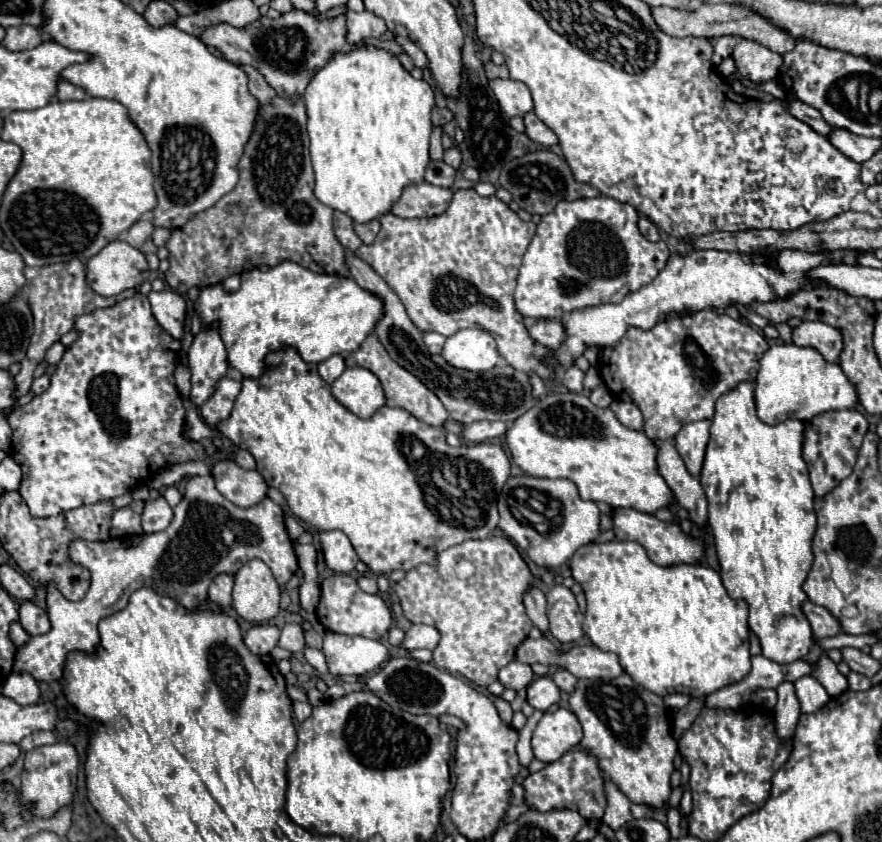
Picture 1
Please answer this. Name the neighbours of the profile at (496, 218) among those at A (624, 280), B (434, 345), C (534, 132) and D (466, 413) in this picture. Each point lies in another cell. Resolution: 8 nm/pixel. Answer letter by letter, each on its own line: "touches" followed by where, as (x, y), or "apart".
A: touches (518, 273)
B: touches (436, 332)
C: apart
D: touches (389, 288)

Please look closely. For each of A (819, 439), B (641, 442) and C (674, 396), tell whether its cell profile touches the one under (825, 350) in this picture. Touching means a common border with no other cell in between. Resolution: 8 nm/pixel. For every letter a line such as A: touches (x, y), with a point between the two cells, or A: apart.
A: apart
B: apart
C: apart

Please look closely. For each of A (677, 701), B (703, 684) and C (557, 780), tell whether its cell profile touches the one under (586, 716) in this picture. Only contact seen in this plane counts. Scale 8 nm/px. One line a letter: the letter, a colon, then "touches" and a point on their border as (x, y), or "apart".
A: touches (664, 705)
B: touches (642, 686)
C: touches (594, 755)

